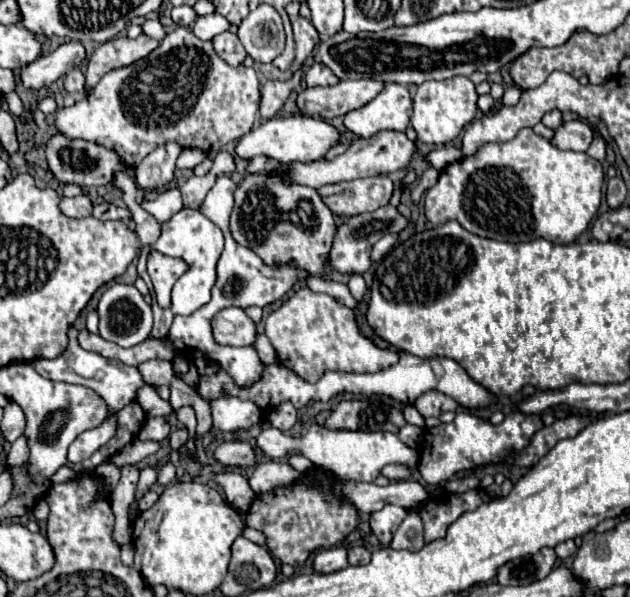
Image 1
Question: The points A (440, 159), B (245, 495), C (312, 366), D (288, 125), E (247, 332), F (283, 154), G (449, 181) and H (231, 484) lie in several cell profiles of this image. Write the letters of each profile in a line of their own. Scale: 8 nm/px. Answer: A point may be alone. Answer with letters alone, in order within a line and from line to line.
A
B H
C
D F
E
G

